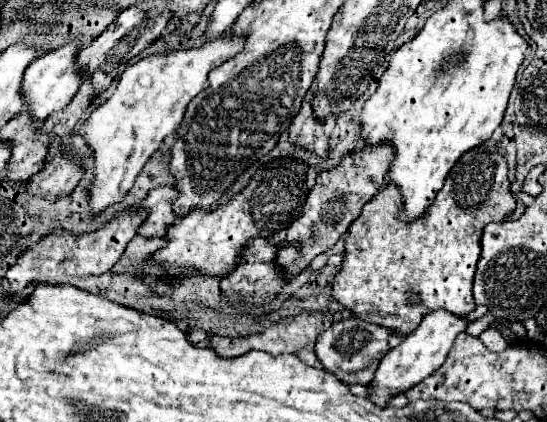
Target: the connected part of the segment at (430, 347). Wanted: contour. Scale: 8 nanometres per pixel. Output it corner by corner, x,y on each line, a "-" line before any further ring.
434,310
430,314
426,314
422,318
422,322
418,324
418,328
414,332
410,332
402,344
398,344
396,348
392,348
382,360
380,360
380,366
376,370
376,376
372,380
372,384
368,386
370,388
370,400
376,404
376,406
386,406
388,398
392,394
398,394
398,392
404,392
408,388
412,388
414,384
418,384
420,380
424,380
426,376
430,376
434,370
438,370
450,348
454,346
454,340
460,332
464,332
468,326
468,320
462,318
462,316
454,316
452,312
444,312
444,310

